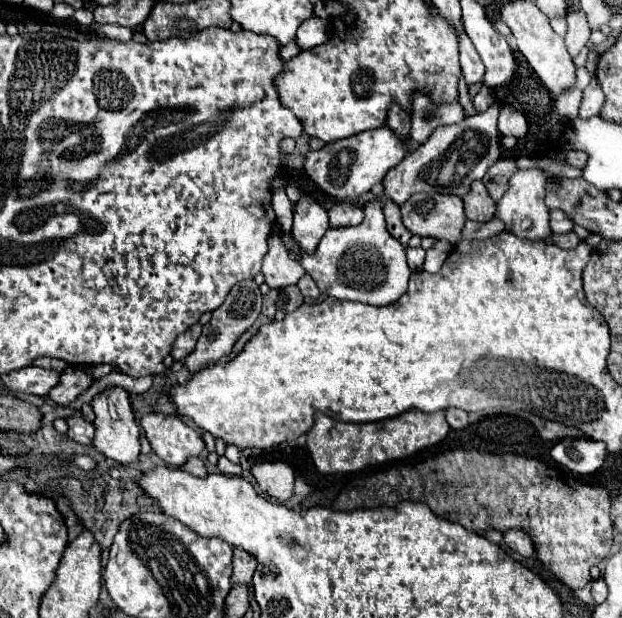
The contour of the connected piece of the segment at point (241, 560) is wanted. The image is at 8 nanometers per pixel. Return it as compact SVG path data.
M235 548L235 554L233 554L233 582L251 586L255 566L257 566L255 556L251 556L249 552L245 552L241 548Z

